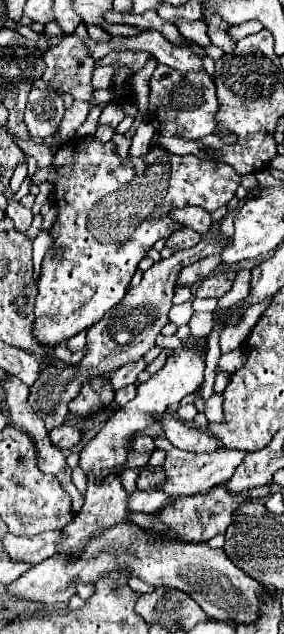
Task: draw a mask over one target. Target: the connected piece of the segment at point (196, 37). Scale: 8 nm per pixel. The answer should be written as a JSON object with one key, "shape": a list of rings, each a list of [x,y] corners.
{"shape":[[[203,19],[195,21],[195,23],[189,23],[189,21],[179,21],[175,23],[177,29],[181,31],[183,37],[189,37],[193,39],[195,43],[199,43],[201,47],[209,47],[211,41],[209,41],[209,35],[207,35],[207,23]]]}

